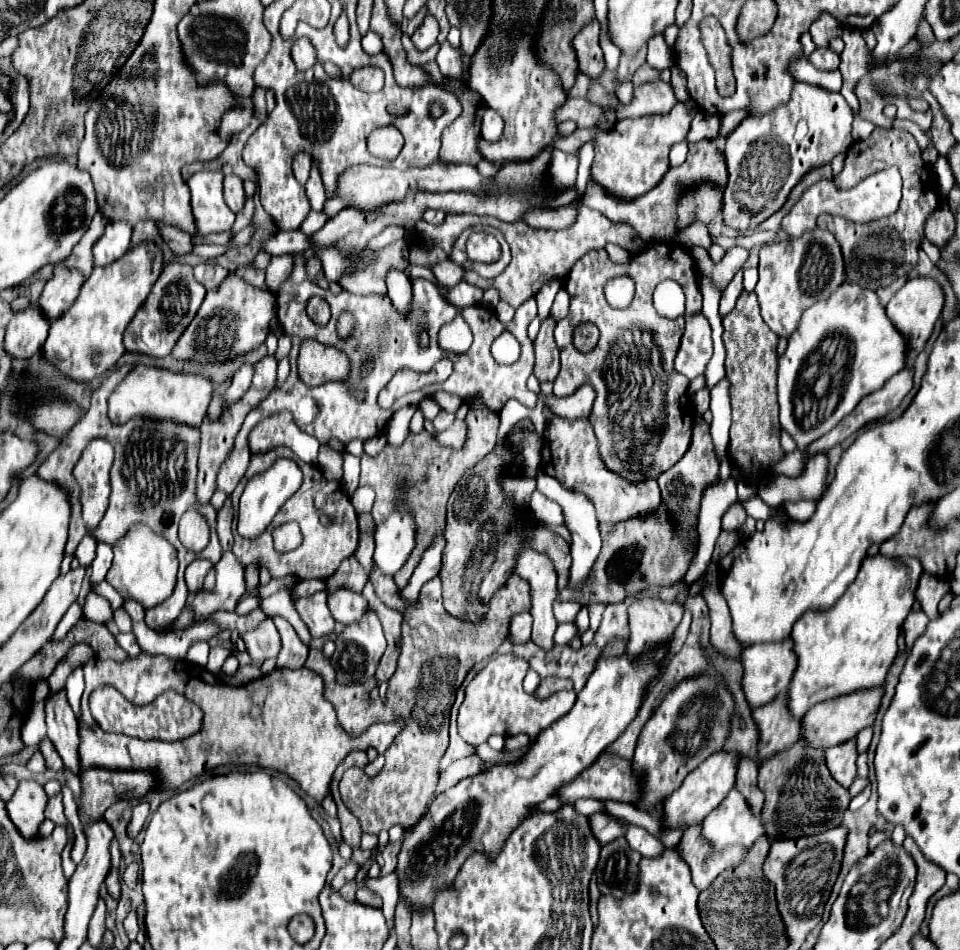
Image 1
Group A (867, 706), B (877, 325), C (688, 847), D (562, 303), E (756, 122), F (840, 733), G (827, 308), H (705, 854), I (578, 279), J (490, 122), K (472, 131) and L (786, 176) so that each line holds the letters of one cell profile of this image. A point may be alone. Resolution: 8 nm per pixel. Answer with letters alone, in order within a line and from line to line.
A F
B G
C H
D
E L
I
J
K

